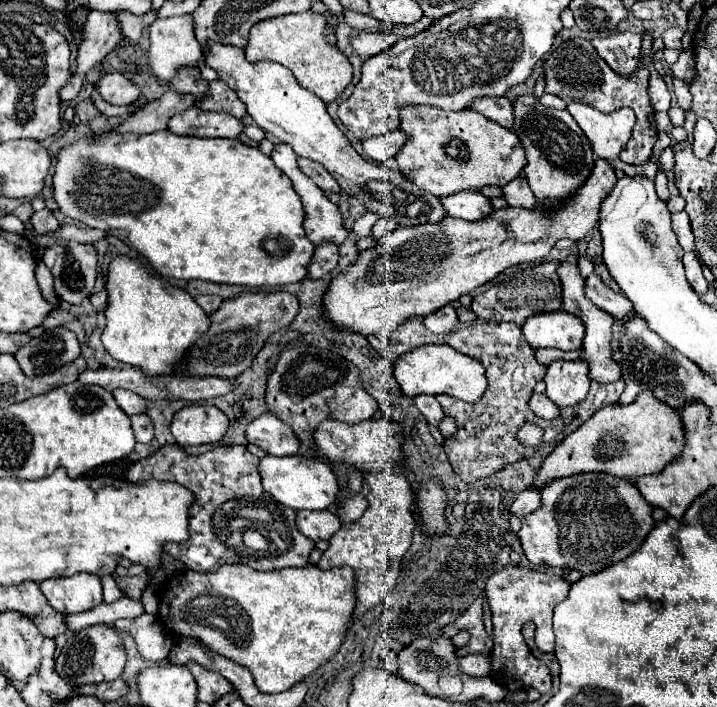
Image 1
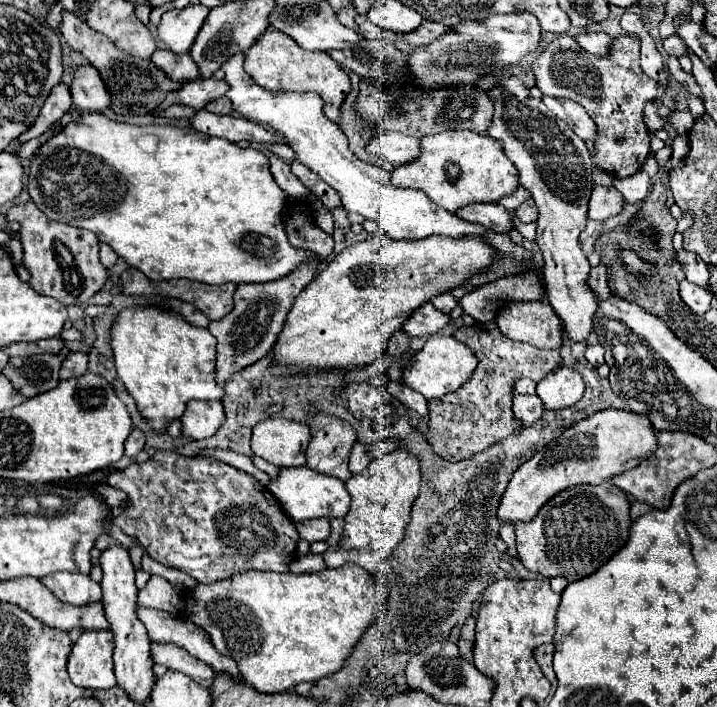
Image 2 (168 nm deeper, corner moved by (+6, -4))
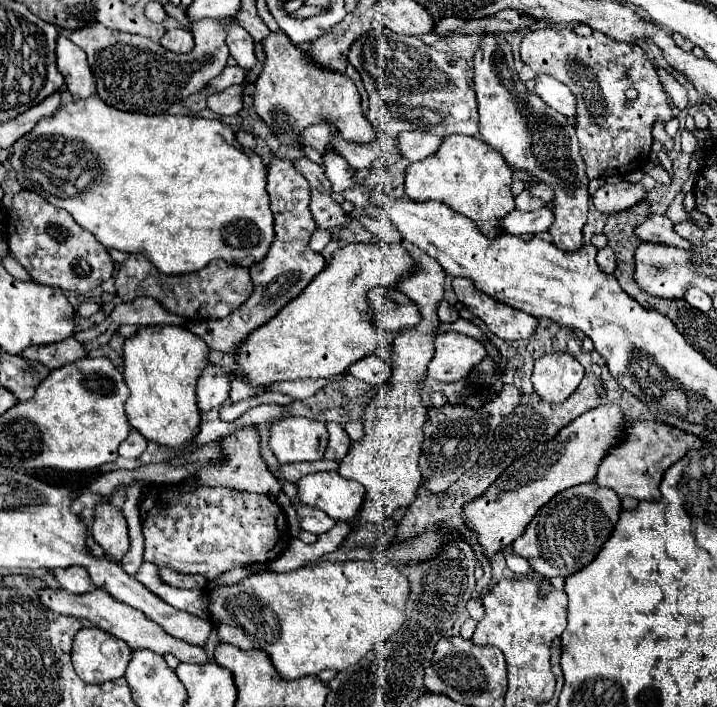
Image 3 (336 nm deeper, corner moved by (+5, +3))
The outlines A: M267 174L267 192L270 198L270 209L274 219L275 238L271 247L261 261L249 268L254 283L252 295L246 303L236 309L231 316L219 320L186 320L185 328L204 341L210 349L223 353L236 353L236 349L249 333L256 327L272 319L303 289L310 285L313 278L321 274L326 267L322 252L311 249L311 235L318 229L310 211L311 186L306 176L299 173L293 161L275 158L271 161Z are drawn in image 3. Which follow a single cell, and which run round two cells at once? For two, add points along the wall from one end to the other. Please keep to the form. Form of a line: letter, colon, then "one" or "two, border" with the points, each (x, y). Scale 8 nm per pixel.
A: one

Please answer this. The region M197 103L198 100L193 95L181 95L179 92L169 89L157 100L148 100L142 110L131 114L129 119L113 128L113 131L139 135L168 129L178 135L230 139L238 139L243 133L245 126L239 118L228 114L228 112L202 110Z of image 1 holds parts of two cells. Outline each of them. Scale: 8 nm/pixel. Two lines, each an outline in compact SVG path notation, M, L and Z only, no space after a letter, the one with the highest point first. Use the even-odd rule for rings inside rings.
M169 89L157 100L148 100L142 110L131 114L129 119L113 128L113 131L135 135L159 132L168 128L172 116L184 112L197 103L198 100L193 95L181 95Z
M195 105L172 116L167 129L178 135L238 139L244 127L239 118L228 112L205 111Z

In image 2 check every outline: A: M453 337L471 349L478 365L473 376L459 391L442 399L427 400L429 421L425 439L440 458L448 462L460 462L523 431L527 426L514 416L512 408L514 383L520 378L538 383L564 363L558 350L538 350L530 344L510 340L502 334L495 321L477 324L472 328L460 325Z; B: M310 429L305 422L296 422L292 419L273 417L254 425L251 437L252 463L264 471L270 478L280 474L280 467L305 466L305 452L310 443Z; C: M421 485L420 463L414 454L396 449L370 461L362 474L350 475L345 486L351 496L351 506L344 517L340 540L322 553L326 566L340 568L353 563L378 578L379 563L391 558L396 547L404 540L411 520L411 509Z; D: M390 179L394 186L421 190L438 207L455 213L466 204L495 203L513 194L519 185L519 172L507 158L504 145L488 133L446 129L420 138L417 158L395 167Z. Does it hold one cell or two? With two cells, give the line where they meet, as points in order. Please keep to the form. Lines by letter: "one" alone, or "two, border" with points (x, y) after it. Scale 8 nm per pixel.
A: one
B: two, border (253, 455), (259, 455), (279, 467)
C: one
D: one

